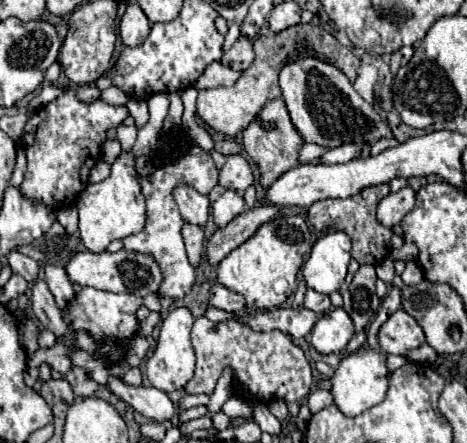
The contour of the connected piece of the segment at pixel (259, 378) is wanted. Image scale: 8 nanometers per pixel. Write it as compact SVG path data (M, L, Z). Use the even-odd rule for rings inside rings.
M200 316L200 318L196 318L196 322L192 326L192 346L196 350L196 372L194 372L194 378L184 386L186 394L212 396L214 388L216 388L216 380L224 374L226 368L232 370L234 392L238 394L240 400L244 400L248 404L260 404L262 400L264 400L264 404L268 404L272 400L284 400L286 404L290 404L290 402L302 402L310 394L310 386L312 386L310 362L306 360L304 352L292 344L290 336L284 336L284 332L280 332L280 330L256 332L250 326L240 324L236 320L226 320L226 322L214 324L206 316Z

